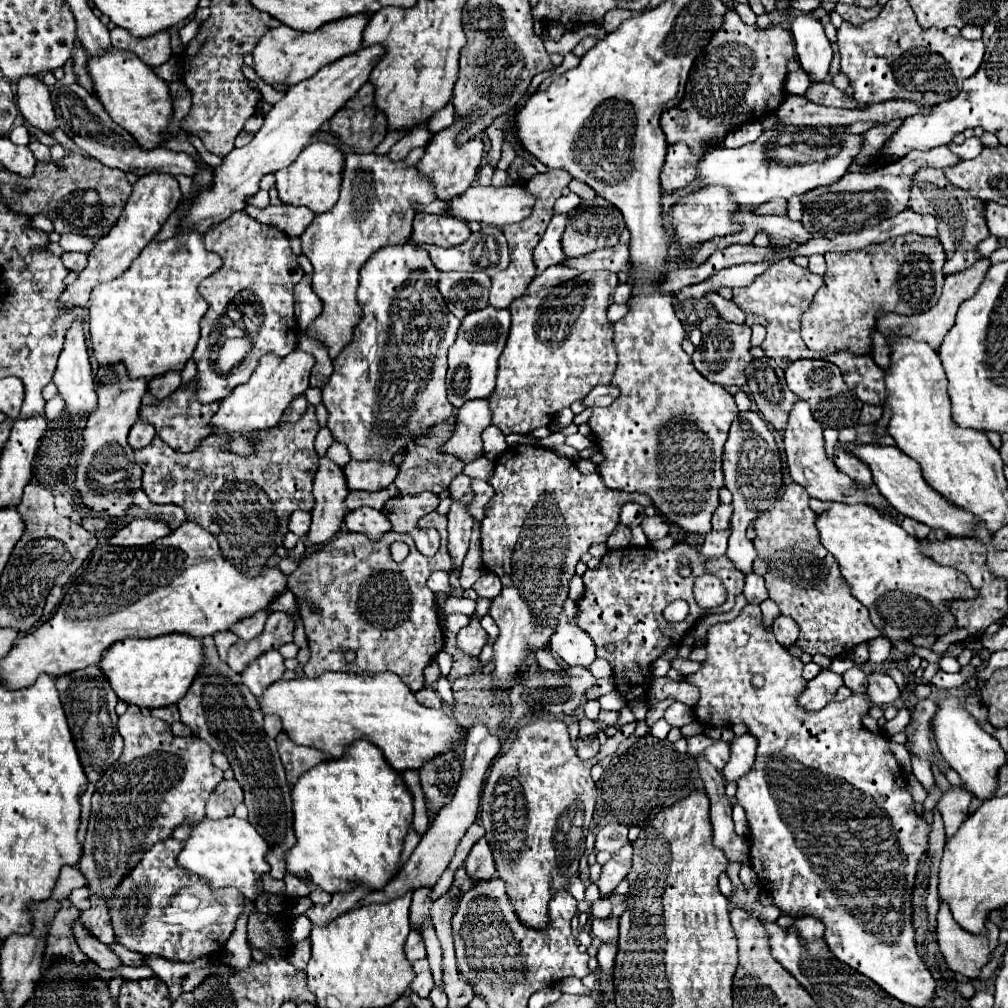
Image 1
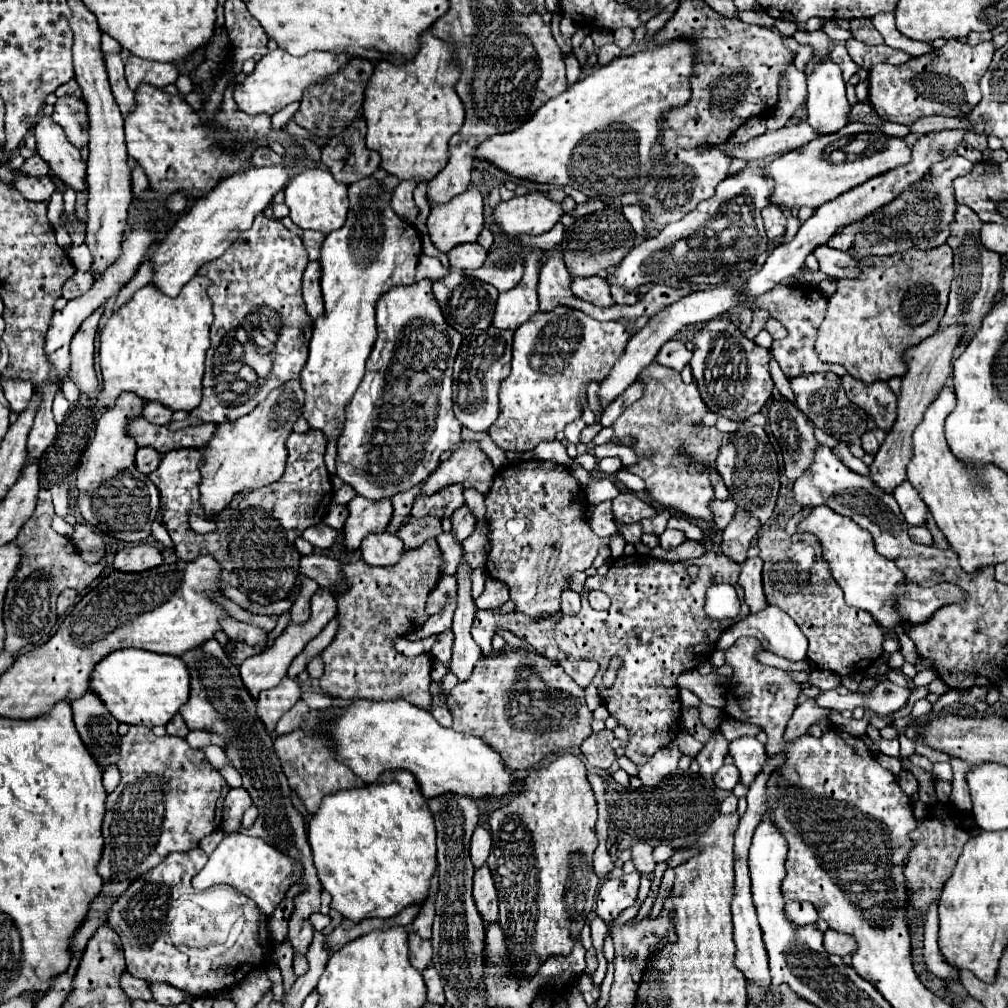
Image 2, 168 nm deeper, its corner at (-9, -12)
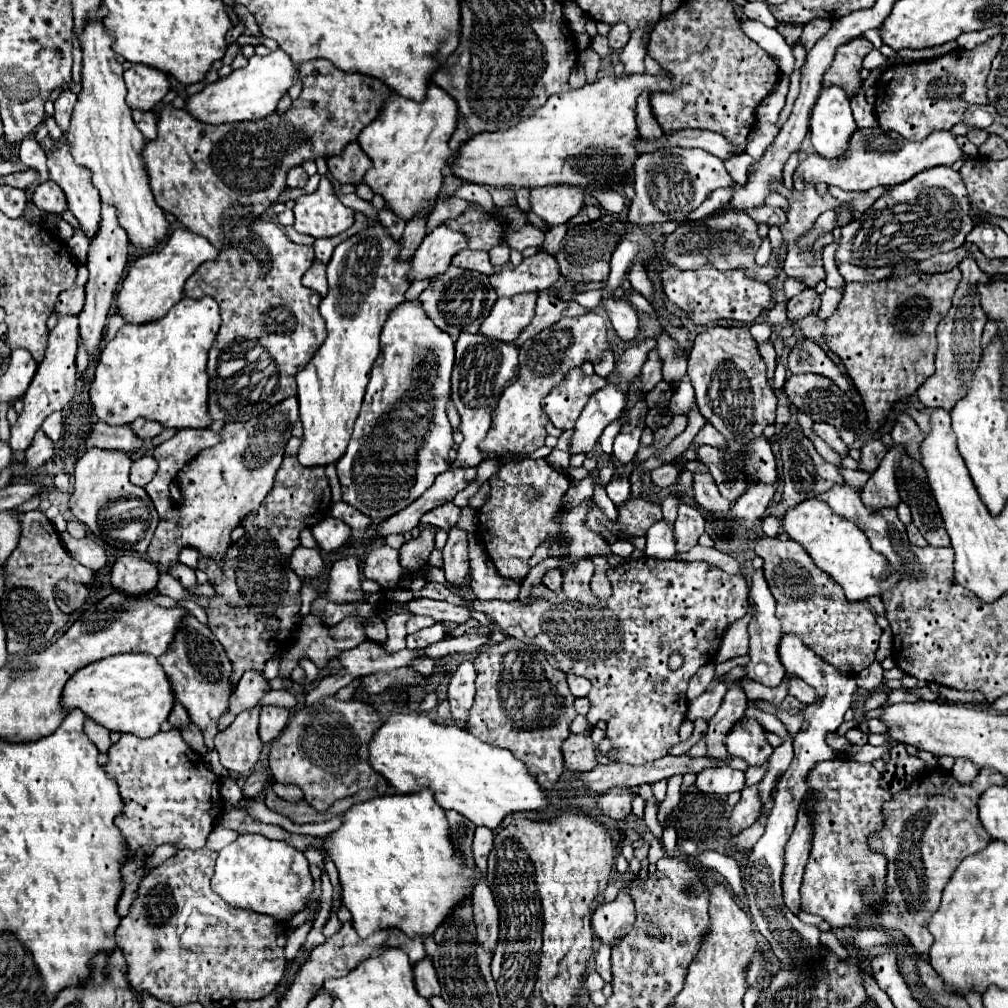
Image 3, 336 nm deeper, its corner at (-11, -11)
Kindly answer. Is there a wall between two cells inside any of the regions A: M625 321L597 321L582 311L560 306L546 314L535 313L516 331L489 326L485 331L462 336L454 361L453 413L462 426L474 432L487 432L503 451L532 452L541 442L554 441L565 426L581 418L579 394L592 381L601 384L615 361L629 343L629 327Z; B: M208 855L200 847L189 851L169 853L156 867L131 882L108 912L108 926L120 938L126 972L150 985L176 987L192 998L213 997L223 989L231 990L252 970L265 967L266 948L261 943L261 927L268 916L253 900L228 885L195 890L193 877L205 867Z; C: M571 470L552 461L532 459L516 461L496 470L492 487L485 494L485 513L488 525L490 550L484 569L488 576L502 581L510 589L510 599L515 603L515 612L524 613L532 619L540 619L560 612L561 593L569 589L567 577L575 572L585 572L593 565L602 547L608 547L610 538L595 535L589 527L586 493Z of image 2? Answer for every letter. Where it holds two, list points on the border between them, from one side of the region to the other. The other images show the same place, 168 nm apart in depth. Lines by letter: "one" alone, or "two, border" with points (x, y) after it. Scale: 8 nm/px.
A: two, border (514, 331), (511, 345), (510, 372), (500, 383), (498, 415), (487, 431)
B: one
C: one

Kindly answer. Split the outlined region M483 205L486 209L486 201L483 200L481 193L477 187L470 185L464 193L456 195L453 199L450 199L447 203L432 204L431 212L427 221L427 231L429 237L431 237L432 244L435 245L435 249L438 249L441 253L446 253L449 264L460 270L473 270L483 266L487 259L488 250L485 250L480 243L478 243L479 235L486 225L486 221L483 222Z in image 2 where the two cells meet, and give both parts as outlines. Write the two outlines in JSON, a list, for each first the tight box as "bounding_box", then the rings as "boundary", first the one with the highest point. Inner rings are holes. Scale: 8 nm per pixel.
[{"bounding_box":[426,185,486,253],"boundary":[[[473,185],[447,203],[432,204],[426,227],[435,249],[441,253],[449,253],[453,247],[478,242],[479,235],[486,225],[486,221],[483,222],[483,205],[486,209],[486,201],[483,200],[479,189]]]},{"bounding_box":[446,242,488,270],"boundary":[[[478,242],[453,247],[453,250],[446,253],[449,264],[460,270],[478,269],[485,263],[487,254],[488,250]]]}]

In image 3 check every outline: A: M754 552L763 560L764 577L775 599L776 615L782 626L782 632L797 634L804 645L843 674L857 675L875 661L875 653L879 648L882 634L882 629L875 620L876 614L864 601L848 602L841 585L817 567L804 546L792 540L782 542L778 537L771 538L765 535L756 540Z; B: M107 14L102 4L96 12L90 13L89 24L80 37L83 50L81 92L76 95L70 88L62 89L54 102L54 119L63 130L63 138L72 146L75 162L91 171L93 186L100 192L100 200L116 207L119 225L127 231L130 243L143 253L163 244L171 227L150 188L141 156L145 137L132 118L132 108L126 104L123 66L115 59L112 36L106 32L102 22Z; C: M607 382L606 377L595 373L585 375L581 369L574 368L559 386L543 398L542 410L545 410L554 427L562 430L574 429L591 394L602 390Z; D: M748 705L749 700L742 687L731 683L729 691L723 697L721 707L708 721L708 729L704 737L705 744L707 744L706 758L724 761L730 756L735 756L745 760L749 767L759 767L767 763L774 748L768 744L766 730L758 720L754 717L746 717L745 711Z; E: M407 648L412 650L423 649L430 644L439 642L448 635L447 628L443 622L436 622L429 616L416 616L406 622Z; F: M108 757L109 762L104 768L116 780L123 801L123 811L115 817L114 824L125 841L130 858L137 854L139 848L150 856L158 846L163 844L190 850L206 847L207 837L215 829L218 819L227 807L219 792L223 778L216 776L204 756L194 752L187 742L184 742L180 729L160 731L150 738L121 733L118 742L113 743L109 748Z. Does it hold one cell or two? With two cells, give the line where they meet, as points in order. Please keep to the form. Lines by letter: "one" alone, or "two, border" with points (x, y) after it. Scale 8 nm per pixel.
A: one
B: two, border (78, 95), (70, 116), (68, 133), (65, 138)
C: one
D: two, border (745, 716), (730, 729), (724, 739), (726, 750), (730, 755)
E: two, border (435, 622), (421, 628), (408, 634)
F: one

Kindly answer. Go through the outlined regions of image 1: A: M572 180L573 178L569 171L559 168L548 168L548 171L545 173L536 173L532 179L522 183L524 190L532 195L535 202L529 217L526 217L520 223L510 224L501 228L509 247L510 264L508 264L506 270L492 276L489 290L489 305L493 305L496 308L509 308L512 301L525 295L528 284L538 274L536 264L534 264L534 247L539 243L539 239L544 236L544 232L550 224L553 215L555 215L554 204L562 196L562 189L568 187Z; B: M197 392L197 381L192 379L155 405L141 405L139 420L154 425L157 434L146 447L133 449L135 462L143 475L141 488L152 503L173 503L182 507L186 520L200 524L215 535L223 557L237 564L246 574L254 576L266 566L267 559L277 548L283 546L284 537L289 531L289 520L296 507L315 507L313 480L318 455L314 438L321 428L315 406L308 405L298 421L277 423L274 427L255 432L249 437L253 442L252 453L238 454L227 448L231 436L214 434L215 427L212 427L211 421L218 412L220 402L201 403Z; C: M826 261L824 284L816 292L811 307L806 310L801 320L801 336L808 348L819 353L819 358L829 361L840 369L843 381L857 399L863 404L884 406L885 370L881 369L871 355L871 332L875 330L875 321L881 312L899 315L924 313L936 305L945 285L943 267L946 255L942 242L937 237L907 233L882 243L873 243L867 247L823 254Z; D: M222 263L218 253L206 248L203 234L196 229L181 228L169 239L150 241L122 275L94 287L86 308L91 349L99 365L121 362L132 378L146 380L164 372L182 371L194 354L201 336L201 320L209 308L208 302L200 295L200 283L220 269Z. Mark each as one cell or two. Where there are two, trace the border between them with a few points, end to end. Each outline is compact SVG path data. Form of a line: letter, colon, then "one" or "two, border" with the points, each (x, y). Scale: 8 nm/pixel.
A: one
B: two, border (213, 434), (206, 437), (194, 450), (189, 451), (177, 450), (159, 436), (156, 436)
C: two, border (818, 352), (834, 352), (838, 349), (845, 349), (855, 353), (868, 352), (870, 354)
D: one

